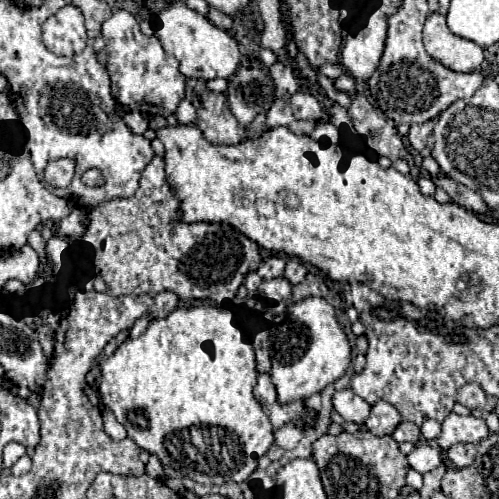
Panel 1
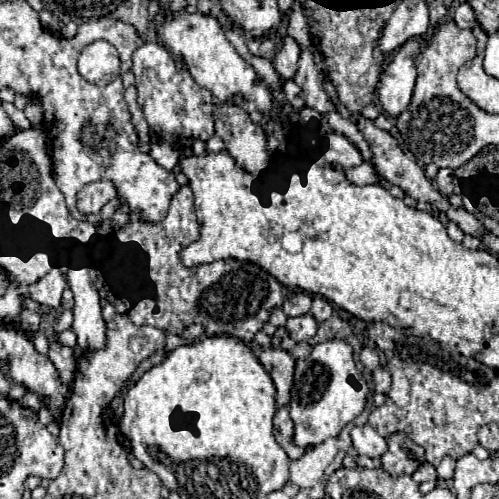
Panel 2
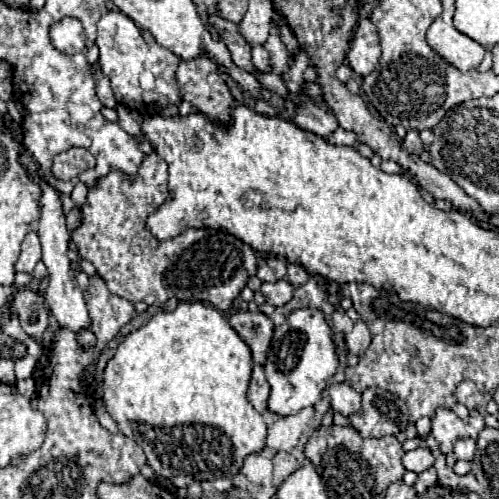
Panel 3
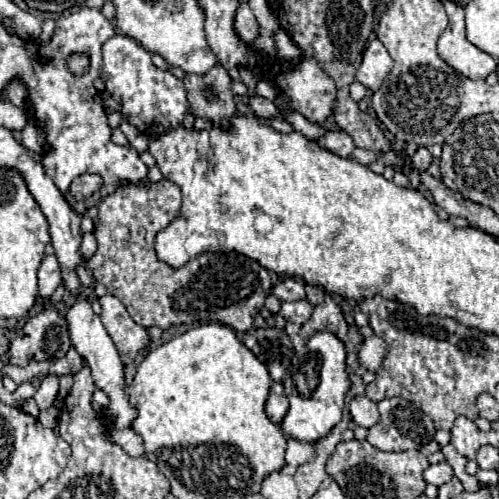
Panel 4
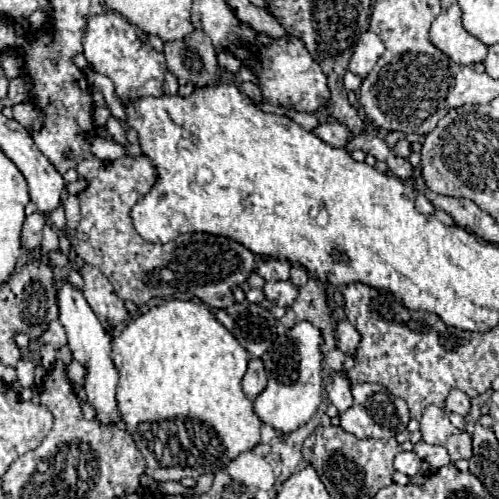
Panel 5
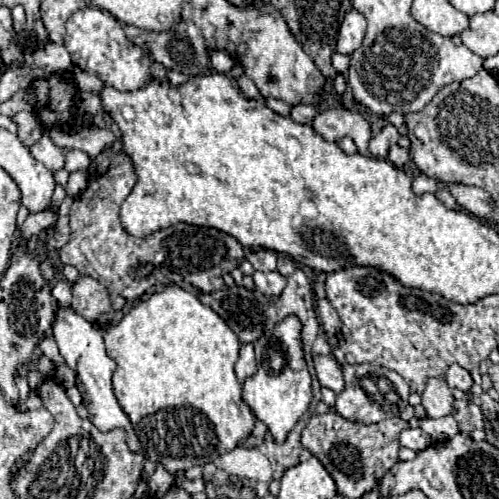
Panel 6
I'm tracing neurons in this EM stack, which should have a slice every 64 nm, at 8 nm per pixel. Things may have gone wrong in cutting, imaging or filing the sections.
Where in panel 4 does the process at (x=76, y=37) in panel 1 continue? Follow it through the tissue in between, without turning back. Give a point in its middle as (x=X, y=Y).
(x=79, y=65)

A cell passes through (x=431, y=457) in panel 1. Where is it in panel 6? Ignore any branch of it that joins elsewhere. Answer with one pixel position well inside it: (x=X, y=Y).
(x=415, y=439)

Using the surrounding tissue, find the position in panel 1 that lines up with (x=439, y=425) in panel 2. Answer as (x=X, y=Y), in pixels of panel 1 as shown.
(x=418, y=384)

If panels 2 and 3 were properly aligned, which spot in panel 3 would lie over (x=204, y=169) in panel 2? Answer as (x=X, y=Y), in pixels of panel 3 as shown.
(x=174, y=136)

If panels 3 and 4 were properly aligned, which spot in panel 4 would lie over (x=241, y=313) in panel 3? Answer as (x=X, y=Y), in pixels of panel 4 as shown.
(x=260, y=333)

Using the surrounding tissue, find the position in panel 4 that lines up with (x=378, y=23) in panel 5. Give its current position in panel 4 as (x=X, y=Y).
(x=386, y=34)

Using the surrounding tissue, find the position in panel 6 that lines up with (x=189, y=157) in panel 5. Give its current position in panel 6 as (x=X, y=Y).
(x=178, y=150)

